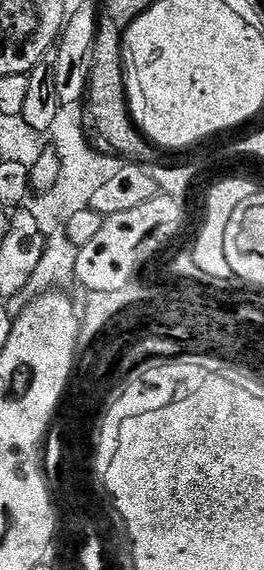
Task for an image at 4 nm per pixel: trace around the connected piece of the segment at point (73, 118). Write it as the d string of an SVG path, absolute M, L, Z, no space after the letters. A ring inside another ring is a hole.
M73 103L72 105L59 106L56 117L52 120L52 129L48 133L48 139L57 148L58 156L62 159L60 175L52 188L41 192L37 196L38 200L35 198L28 207L37 224L40 225L40 229L45 233L65 228L68 217L73 217L74 214L80 213L80 209L89 207L95 193L111 177L120 173L120 169L124 165L121 158L115 157L105 150L102 150L103 152L97 151L86 140L86 131L82 128L82 119L84 123L83 104Z

